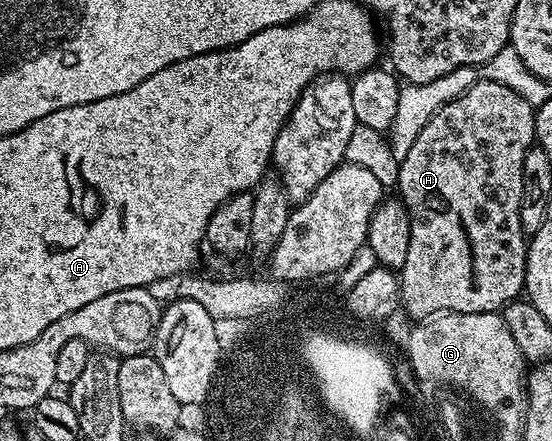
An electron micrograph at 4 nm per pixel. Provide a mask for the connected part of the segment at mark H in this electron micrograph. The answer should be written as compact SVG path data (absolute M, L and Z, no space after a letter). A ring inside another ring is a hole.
M485 80L473 84L457 100L445 104L421 128L421 136L413 143L413 148L401 159L399 164L399 181L397 194L403 207L409 212L411 235L409 236L409 256L405 256L405 264L399 274L399 300L402 309L408 310L415 320L430 318L440 312L449 314L494 314L502 311L504 306L516 301L524 293L527 285L527 247L528 235L523 232L521 224L521 168L525 164L525 152L531 149L535 142L535 111L513 88L505 88L505 84L497 84L493 80Z

